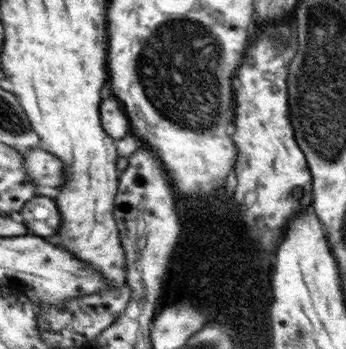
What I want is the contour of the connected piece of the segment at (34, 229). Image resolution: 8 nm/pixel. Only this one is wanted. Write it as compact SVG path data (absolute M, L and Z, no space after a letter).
M36 195L19 210L19 217L29 227L30 236L53 239L61 225L61 214L55 199Z

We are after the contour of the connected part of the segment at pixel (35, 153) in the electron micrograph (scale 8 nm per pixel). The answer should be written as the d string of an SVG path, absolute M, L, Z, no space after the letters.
M40 146L34 147L23 154L23 167L37 186L56 188L65 183L65 167L60 157L54 156Z

